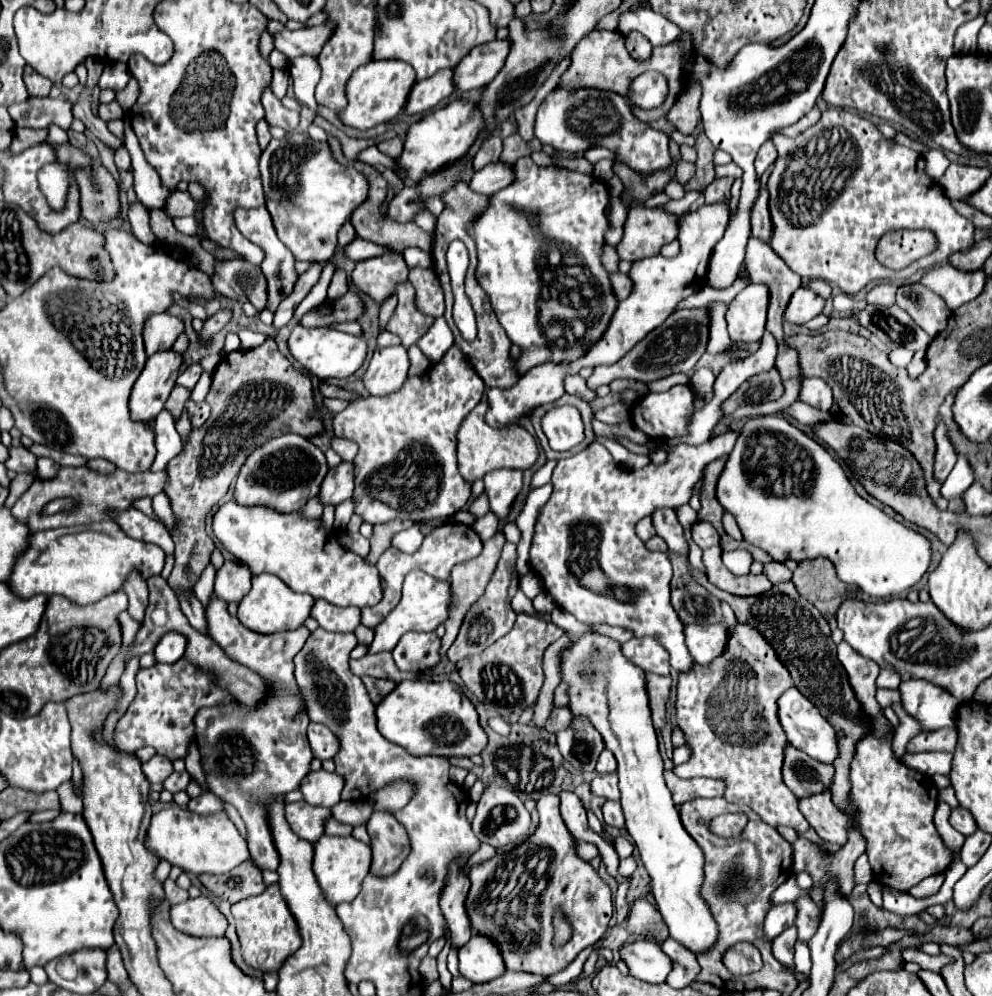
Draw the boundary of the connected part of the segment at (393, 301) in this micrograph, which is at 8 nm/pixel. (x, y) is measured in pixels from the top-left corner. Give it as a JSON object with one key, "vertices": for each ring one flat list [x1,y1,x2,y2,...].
{"vertices":[[395,295,389,297,387,301,383,301,383,305,381,305,381,329,387,329,387,323,393,317,395,307,397,307,397,297]]}

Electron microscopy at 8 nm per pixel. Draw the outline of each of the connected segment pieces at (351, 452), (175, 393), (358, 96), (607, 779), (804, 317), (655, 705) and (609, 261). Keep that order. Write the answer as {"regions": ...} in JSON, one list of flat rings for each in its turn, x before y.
{"regions":[[[333,437,331,447,337,451,337,455,339,455,343,461,353,461,355,455,357,455,357,445,351,443,351,441,347,441,347,439]],[[177,385,173,387,173,391,171,391,171,395,169,395,169,399,167,399,165,407,175,415,175,419,179,419,179,417,181,417,183,405,181,405,181,393,179,393,179,387,177,387]],[[389,59,389,61,369,61,367,65,361,65,355,71,355,75,351,75,351,79,347,81,347,107,339,111,341,123,365,131,397,117,407,101,413,83,415,71,411,69,411,65,403,61]],[[611,773,611,775,597,775,591,781,591,791,593,791,593,795,601,795,605,799,617,801,619,799,619,787,617,787,615,773]],[[799,287,793,295,791,301,785,309,785,321,793,323,793,325,803,325,807,321,811,321,813,317,817,317,823,311,825,299,821,299,817,293,813,293,807,287]],[[647,673,647,693,649,693,649,705,651,705,655,729,661,729,665,725,665,715,667,715,665,703,669,697,669,687,671,687,671,677]],[[607,244,603,247,601,261,609,273,616,273,619,271,620,259,614,247]]]}

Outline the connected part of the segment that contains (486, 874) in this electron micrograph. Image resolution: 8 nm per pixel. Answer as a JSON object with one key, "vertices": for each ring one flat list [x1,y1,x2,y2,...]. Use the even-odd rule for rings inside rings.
{"vertices":[[541,797,537,801,537,811,539,827,529,841,517,847,517,853,495,855,471,869,467,913,473,931,499,943,507,969,549,977,563,971,583,949,595,945,603,937,613,913,613,901,607,883,589,861,575,853,575,839,563,825,559,813,559,797],[557,905,573,925,573,937,565,947,551,945,551,913]]}

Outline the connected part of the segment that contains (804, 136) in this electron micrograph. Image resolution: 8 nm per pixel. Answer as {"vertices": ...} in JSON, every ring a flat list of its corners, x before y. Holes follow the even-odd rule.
{"vertices":[[831,107,823,111,821,119,813,127,799,133,795,139,777,133,771,141,779,157,767,187,771,193,769,213,773,221,769,245,787,263,787,267,803,279,823,279,837,285,843,293,855,295,871,281,905,281,917,271,945,265,949,253,963,251,973,245,975,227,951,207,941,187,931,187,933,179,925,173,923,155,889,141,869,119],[893,227,929,227,937,235,939,247,923,259,923,267,889,271,875,259,875,247,881,231,891,231]]}

